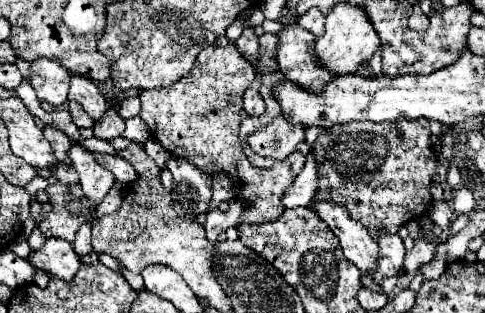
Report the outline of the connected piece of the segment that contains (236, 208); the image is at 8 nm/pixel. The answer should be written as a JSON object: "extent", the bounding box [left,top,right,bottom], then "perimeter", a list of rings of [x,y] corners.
{"extent":[205,199,243,241],"perimeter":[[[231,199],[229,213],[221,213],[219,209],[207,211],[207,221],[205,221],[205,231],[209,241],[217,241],[217,235],[233,225],[239,223],[239,215],[243,211],[243,205],[237,199]]]}

